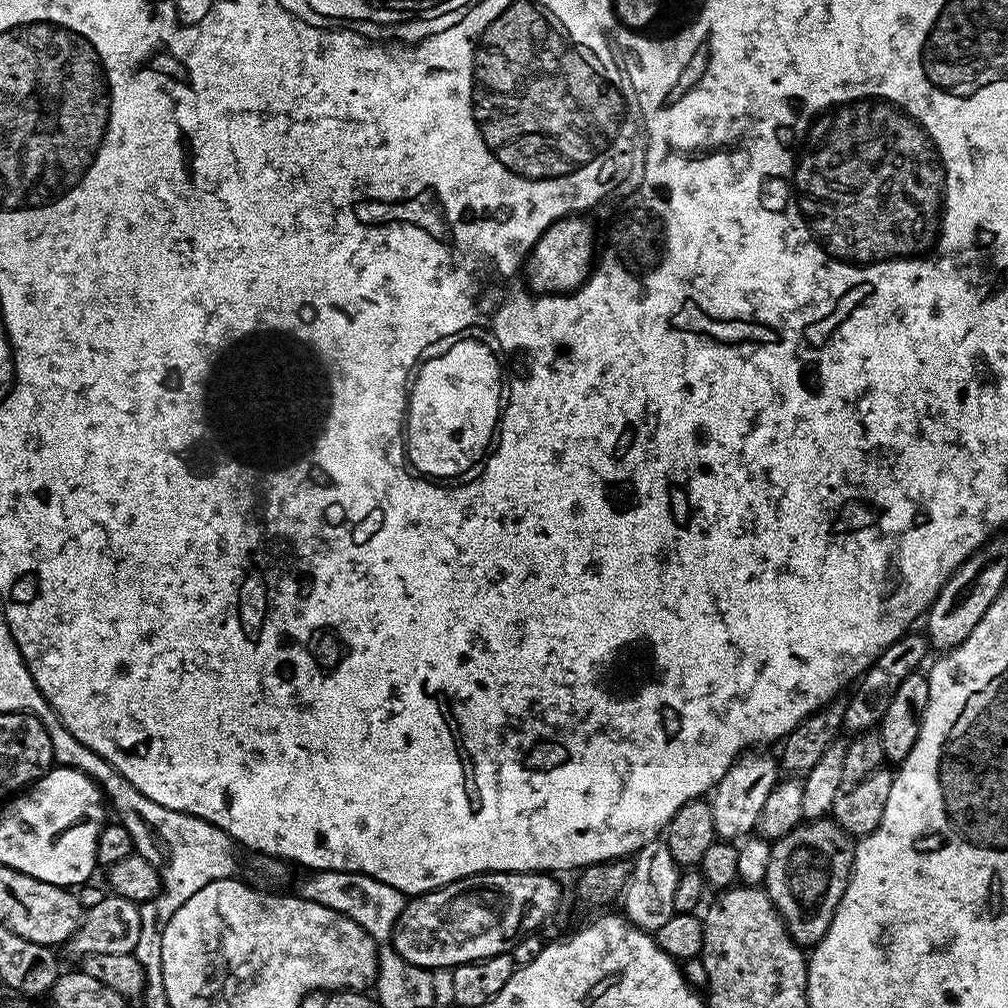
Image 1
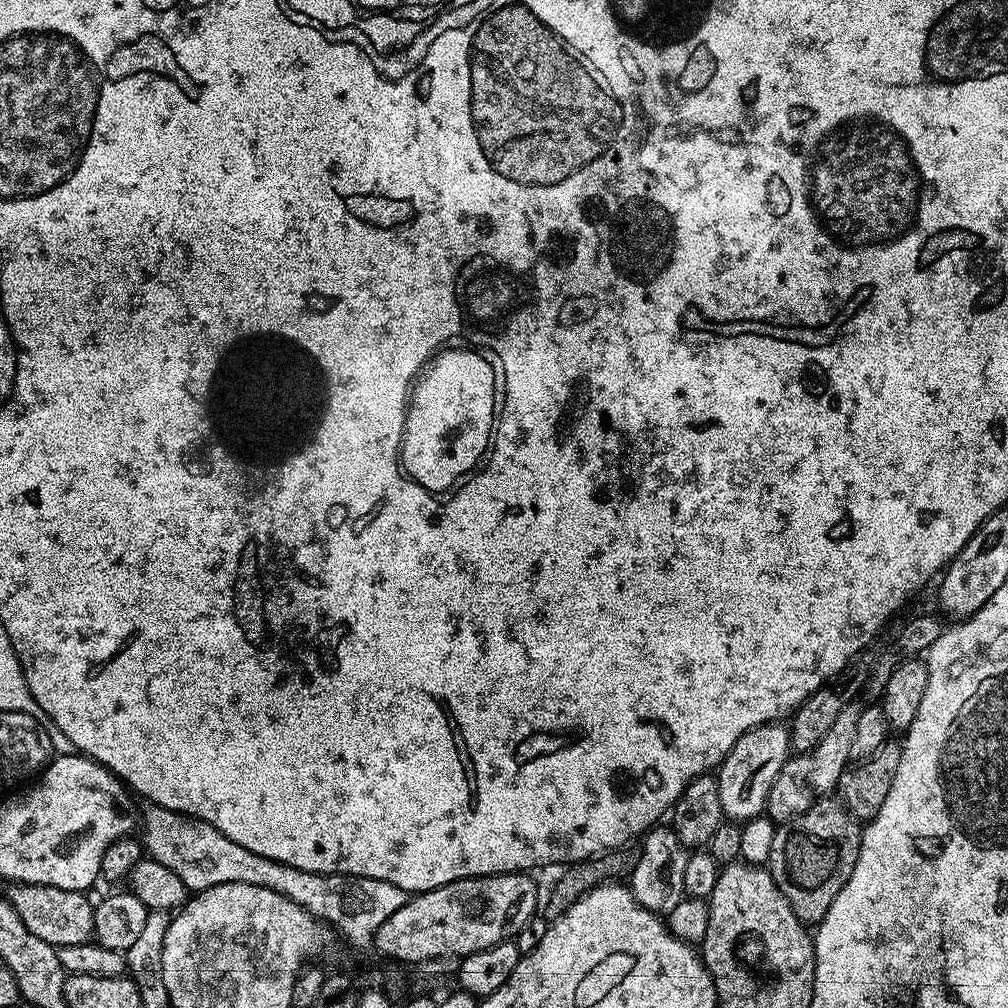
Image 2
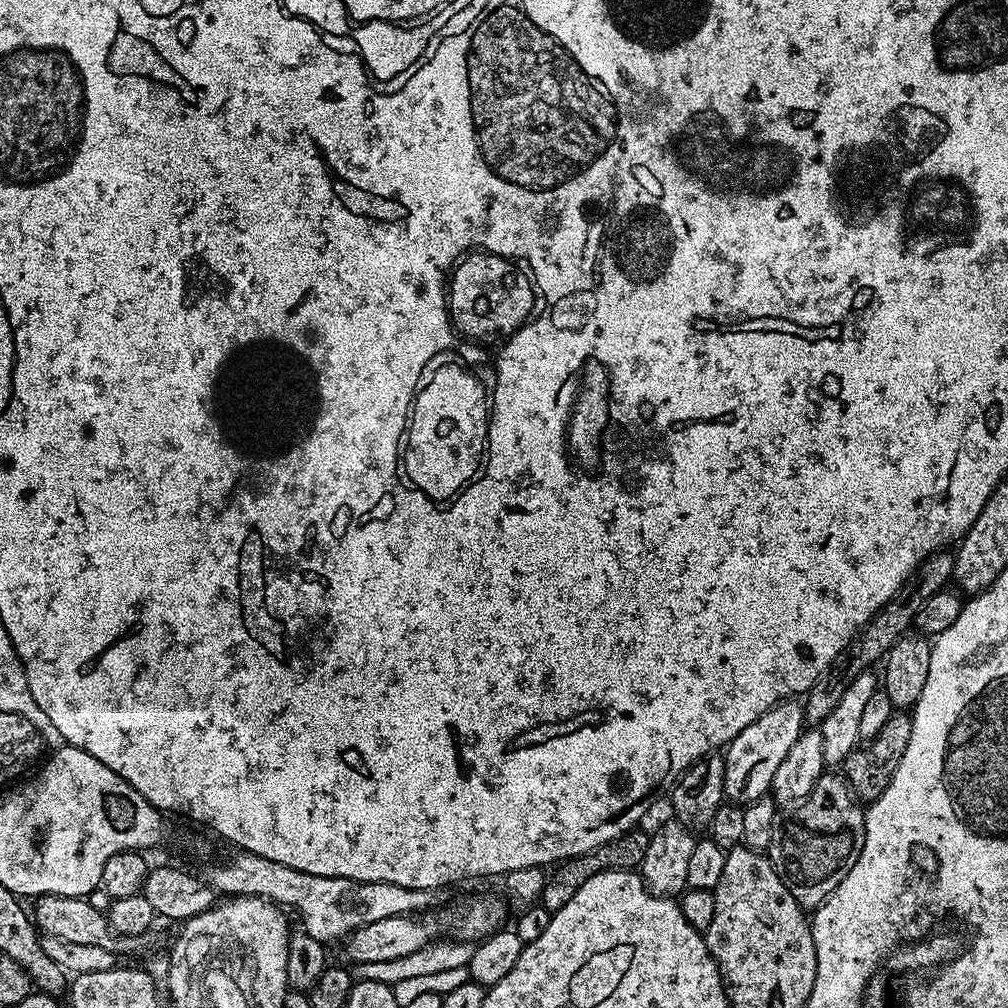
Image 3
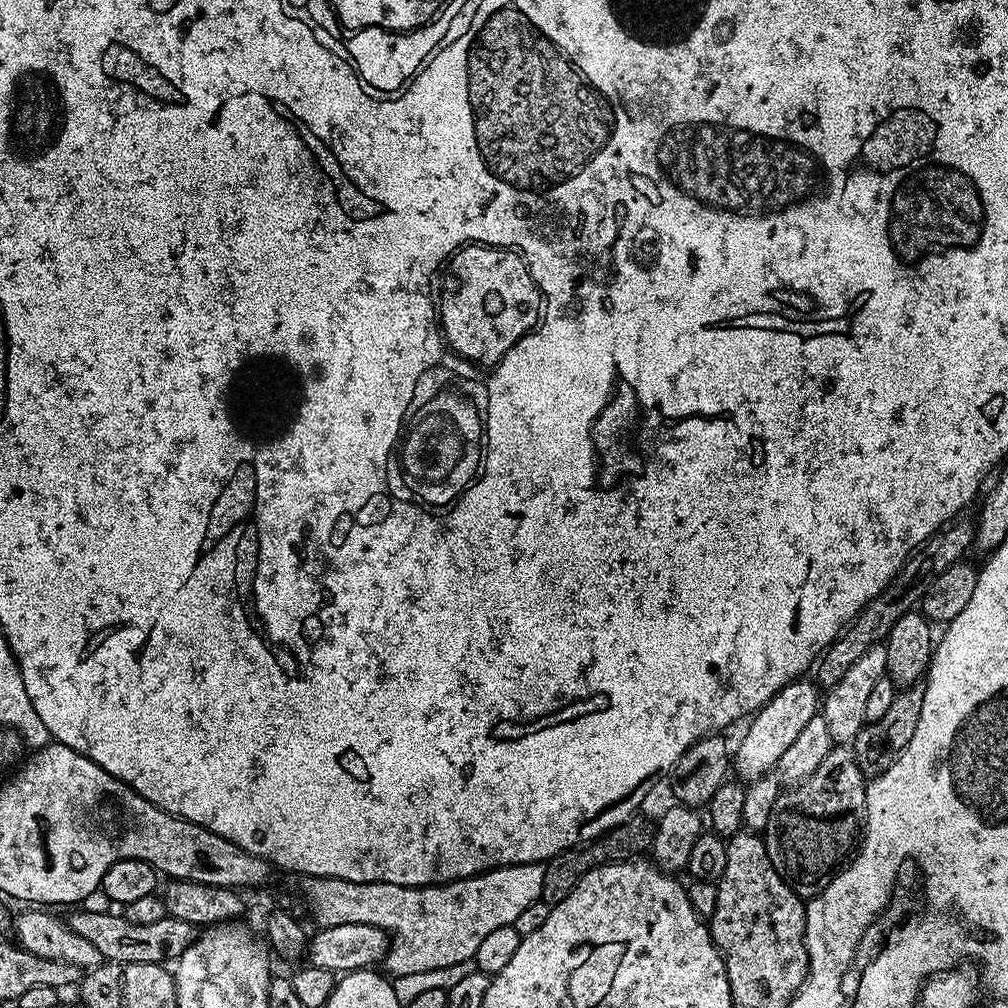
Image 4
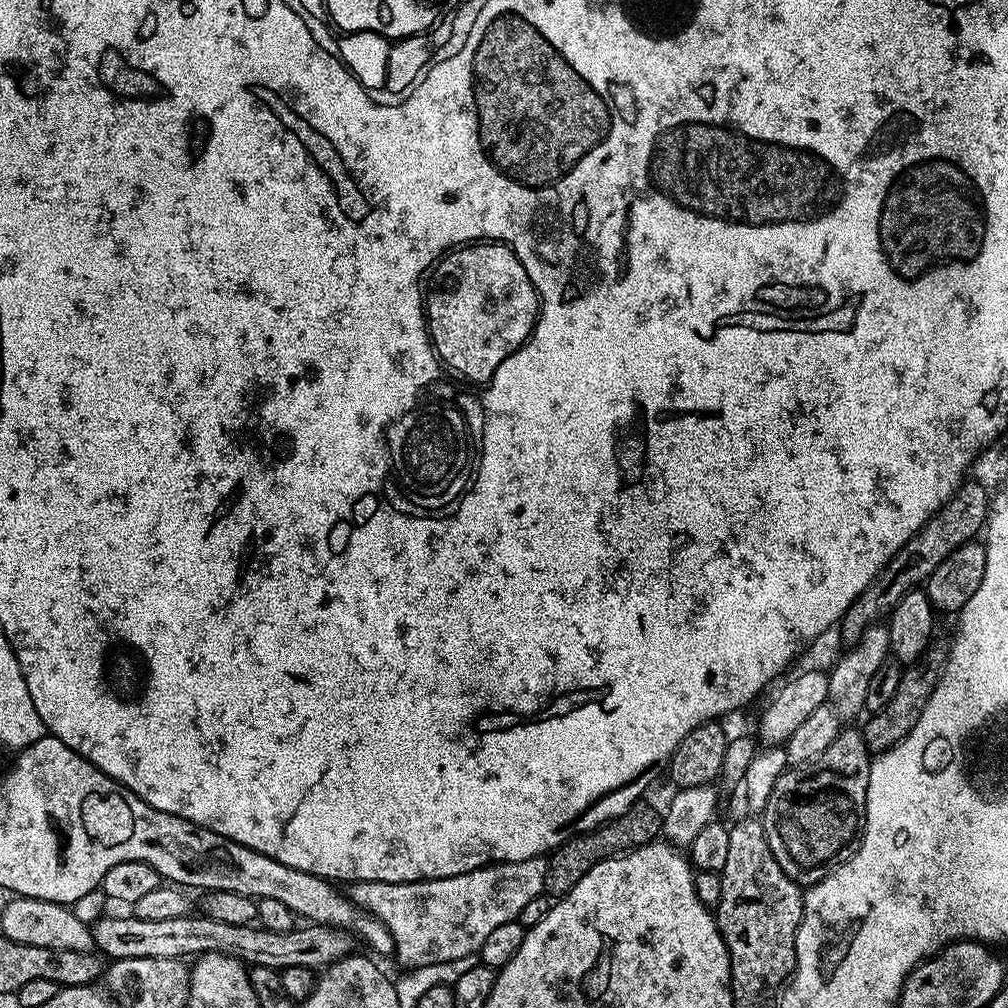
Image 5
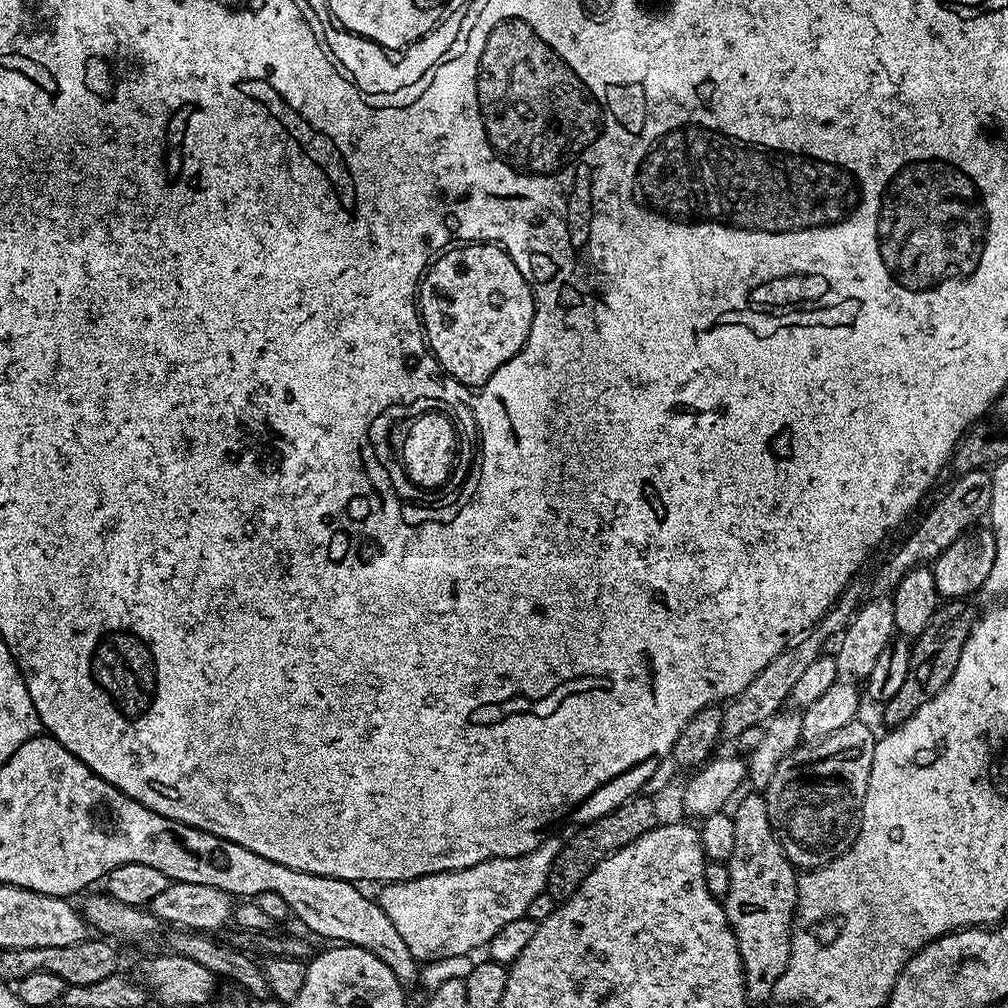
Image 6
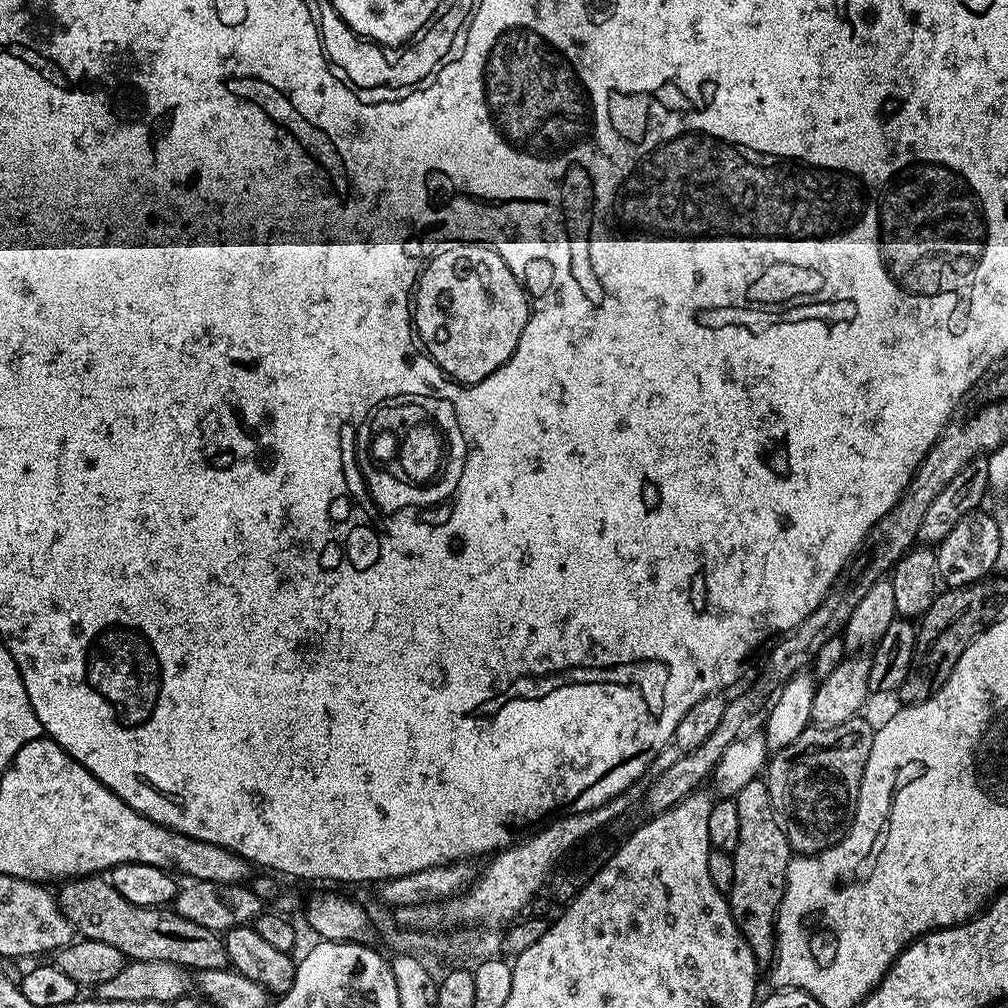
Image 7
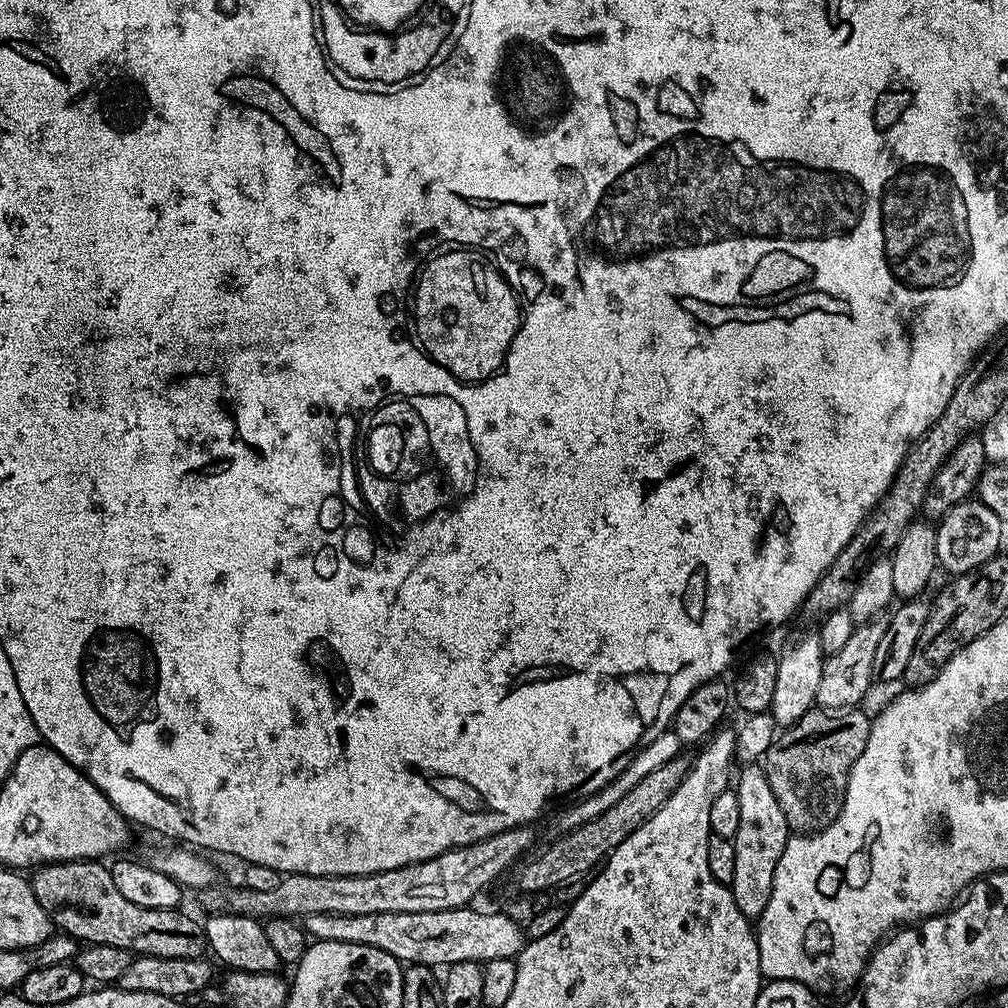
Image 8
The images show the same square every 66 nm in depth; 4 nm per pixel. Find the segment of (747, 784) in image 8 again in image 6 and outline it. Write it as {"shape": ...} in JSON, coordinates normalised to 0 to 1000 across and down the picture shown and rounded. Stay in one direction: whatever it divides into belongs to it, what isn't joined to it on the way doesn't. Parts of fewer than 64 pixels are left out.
{"shape":[[[746,789],[750,790],[734,790],[729,795],[730,806],[725,807],[728,843],[721,854],[724,883],[716,891],[722,918],[732,935],[738,963],[738,987],[743,993],[763,991],[772,970],[780,962],[792,872],[791,862],[779,851],[770,834],[757,789]]]}

